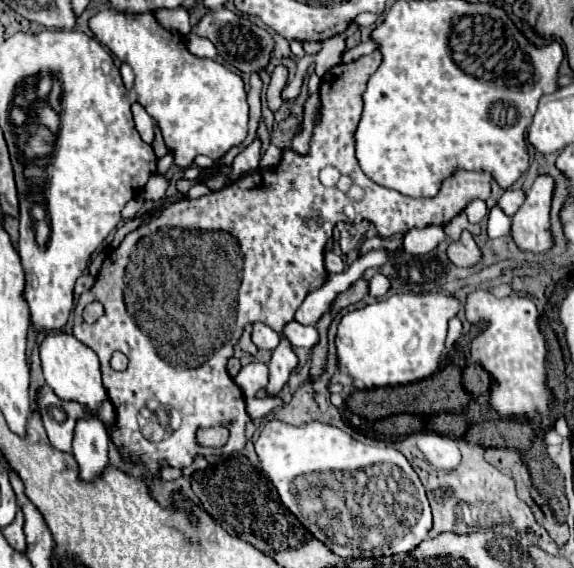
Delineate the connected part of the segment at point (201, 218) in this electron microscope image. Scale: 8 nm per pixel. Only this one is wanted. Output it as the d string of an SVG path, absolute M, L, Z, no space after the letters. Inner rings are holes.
M374 51L350 63L340 63L322 77L320 111L306 155L300 155L292 149L284 149L278 167L258 169L254 173L242 175L240 179L228 183L218 191L210 191L198 199L182 199L168 205L162 213L154 215L148 223L126 235L120 247L110 253L112 257L108 255L104 259L94 287L80 295L74 307L74 335L92 351L96 351L100 359L102 383L118 415L118 425L112 437L126 459L142 461L152 473L158 473L160 463L170 463L182 469L190 465L196 455L221 455L223 452L223 456L228 457L244 449L244 429L250 421L250 415L246 413L244 393L228 375L226 363L234 355L234 345L242 337L246 325L262 321L276 333L282 333L284 325L294 317L294 311L300 307L306 295L324 285L328 277L328 271L324 267L324 247L326 241L332 237L332 231L338 221L370 221L378 229L380 237L394 237L404 235L416 227L446 225L472 199L490 197L492 175L486 171L478 173L456 169L442 181L438 193L430 199L414 199L398 191L380 187L360 171L360 165L354 157L354 131L356 123L360 121L364 87L368 83L368 77L380 67L380 63L382 53ZM326 165L334 165L342 175L348 175L356 185L366 191L366 197L362 201L352 201L338 187L324 187L318 179L318 173ZM346 207L352 207L352 219L346 215ZM92 301L100 301L106 313L94 325L88 325L82 321L82 309ZM114 349L128 355L130 363L126 371L118 373L108 365ZM150 399L168 403L176 409L182 407L180 429L176 429L170 439L162 439L160 443L146 441L136 421L138 411ZM214 425L226 425L230 429L227 443L223 448L216 449L198 445L196 431Z

